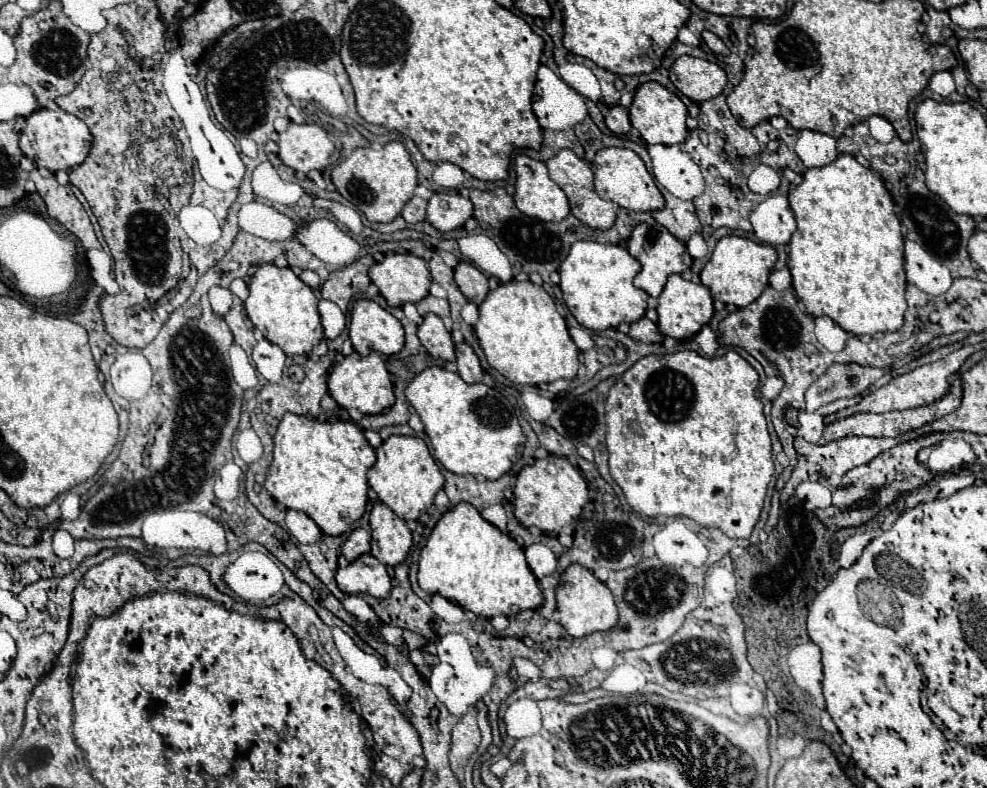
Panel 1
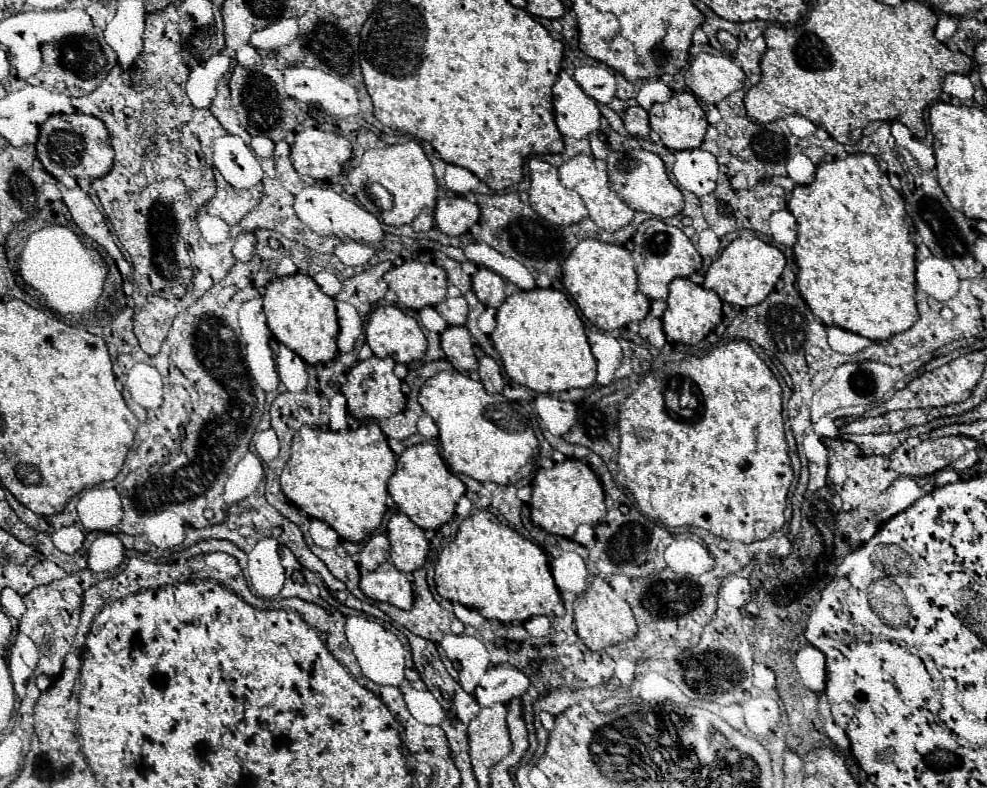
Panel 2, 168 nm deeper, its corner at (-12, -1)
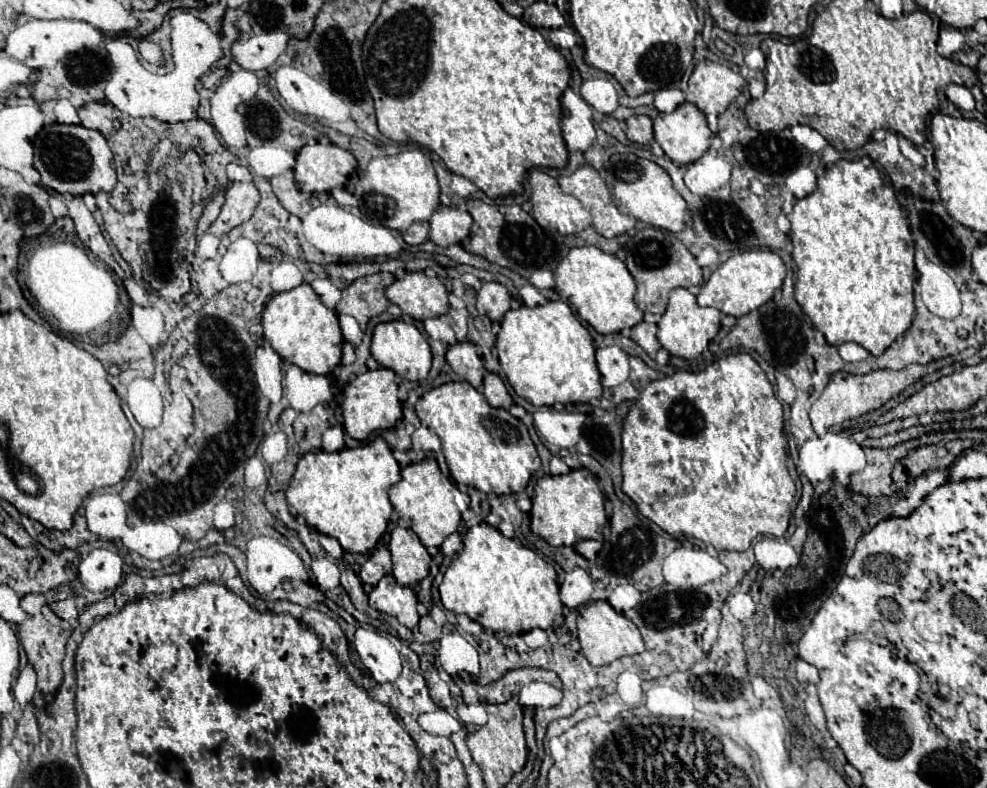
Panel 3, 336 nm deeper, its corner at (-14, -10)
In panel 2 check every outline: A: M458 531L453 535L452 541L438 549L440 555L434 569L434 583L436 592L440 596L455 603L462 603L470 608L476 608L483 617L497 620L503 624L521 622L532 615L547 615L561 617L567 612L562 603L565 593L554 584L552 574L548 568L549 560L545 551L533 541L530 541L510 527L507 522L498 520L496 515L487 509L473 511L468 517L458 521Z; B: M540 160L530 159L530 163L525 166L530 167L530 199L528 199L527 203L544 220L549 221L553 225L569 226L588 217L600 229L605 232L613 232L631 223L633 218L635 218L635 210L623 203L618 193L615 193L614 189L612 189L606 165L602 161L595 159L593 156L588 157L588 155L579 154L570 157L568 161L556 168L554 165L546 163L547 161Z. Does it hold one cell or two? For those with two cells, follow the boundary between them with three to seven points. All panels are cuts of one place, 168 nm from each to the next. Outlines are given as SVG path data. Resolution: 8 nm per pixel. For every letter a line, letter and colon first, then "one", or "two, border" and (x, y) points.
A: one
B: two, border (558, 168), (559, 179), (581, 198), (585, 204), (588, 216)

